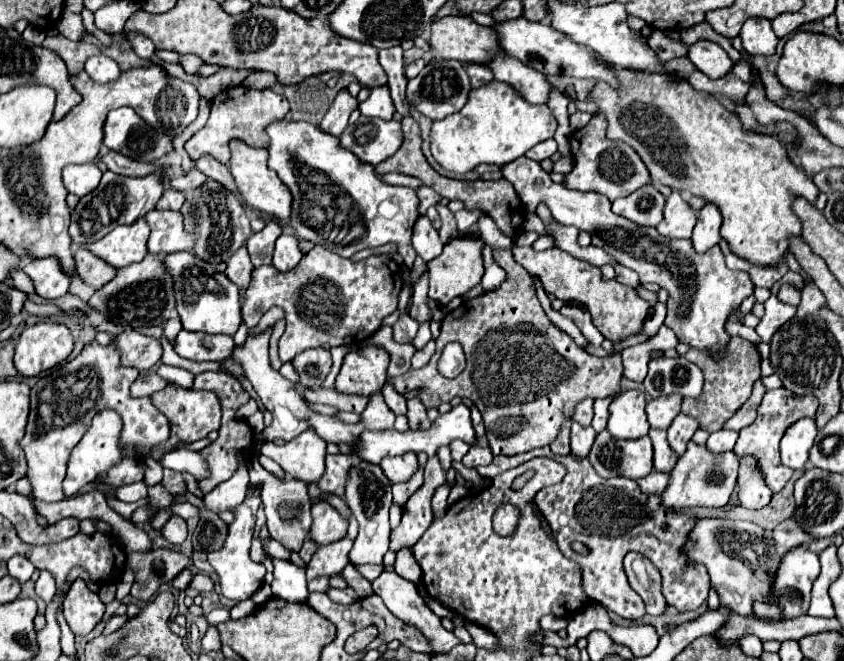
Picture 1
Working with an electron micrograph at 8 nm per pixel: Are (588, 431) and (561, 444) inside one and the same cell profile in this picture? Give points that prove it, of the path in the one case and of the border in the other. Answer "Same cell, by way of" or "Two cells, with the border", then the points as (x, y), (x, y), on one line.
Two cells, with the border (570, 422), (571, 432), (569, 443), (571, 453)

